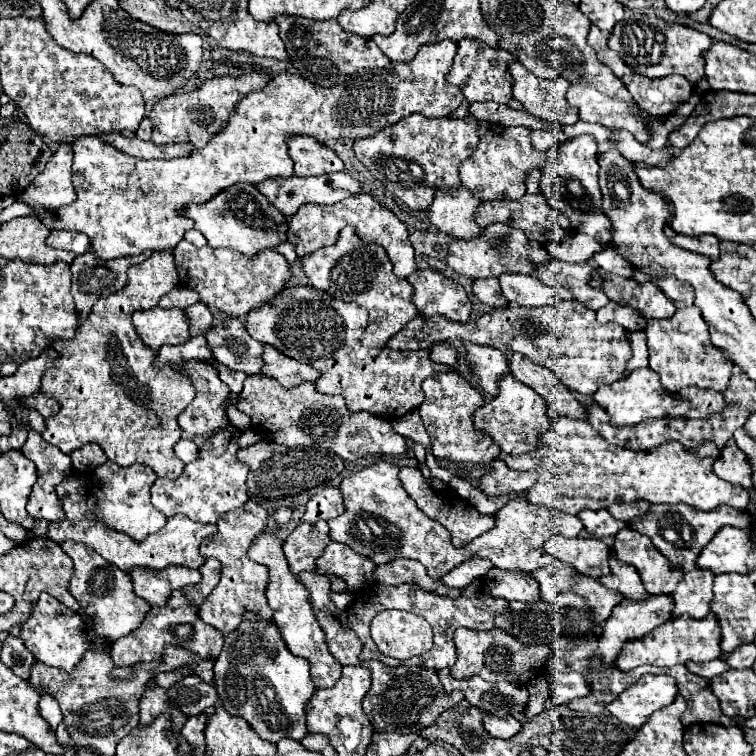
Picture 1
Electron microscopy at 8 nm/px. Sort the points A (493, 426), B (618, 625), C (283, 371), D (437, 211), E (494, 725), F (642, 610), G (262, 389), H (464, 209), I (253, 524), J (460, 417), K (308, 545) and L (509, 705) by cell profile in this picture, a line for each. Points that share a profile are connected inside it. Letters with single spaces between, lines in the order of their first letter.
A
B F
C
D H
E
G
I
J
K
L

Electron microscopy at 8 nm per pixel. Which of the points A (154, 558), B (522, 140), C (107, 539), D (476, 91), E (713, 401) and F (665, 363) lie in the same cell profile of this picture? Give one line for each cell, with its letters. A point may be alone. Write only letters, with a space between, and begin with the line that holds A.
A C
B
D
E
F

